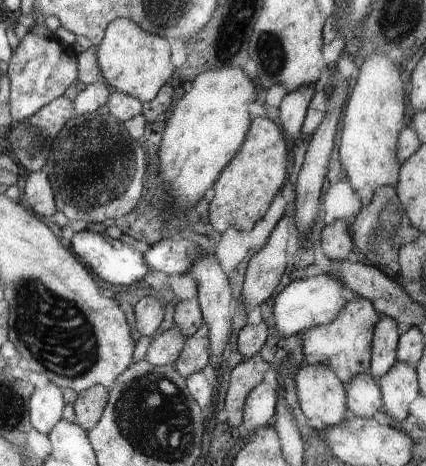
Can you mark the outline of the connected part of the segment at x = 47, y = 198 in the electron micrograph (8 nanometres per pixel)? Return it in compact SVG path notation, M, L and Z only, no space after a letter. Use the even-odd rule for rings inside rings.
M46 171L26 175L26 187L22 197L26 199L24 205L32 207L40 217L54 217L56 211L60 211L50 175Z

